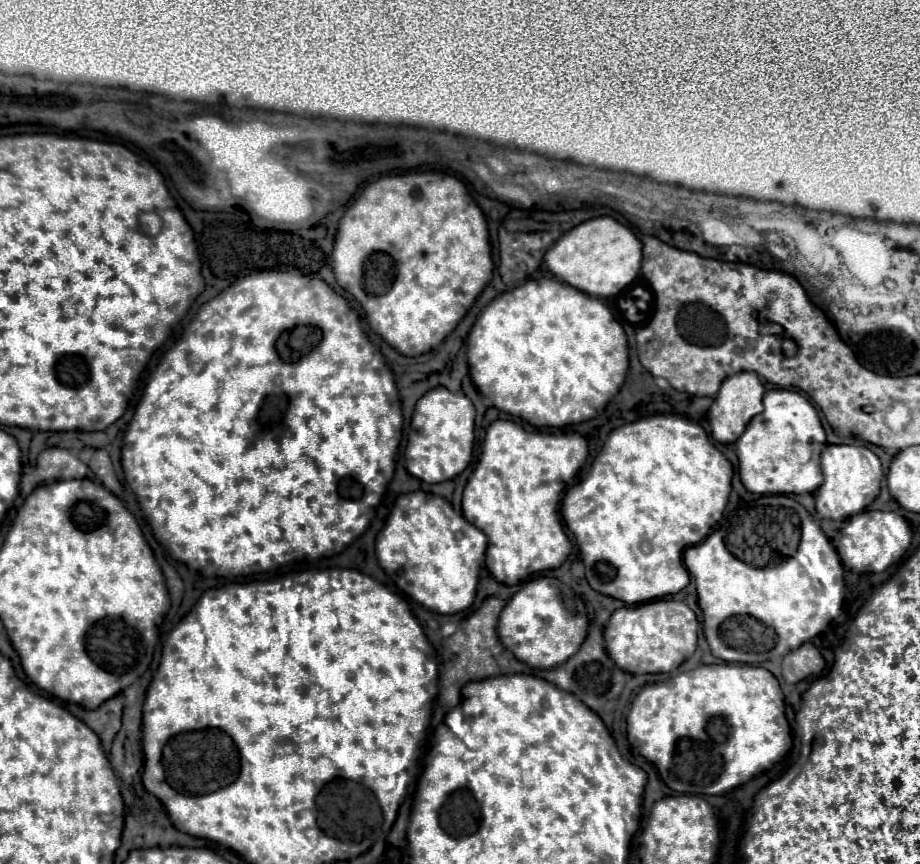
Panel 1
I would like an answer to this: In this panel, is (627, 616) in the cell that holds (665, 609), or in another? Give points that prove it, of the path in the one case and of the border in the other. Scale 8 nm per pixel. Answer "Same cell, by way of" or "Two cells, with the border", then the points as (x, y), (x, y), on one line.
Same cell, by way of (646, 611)

